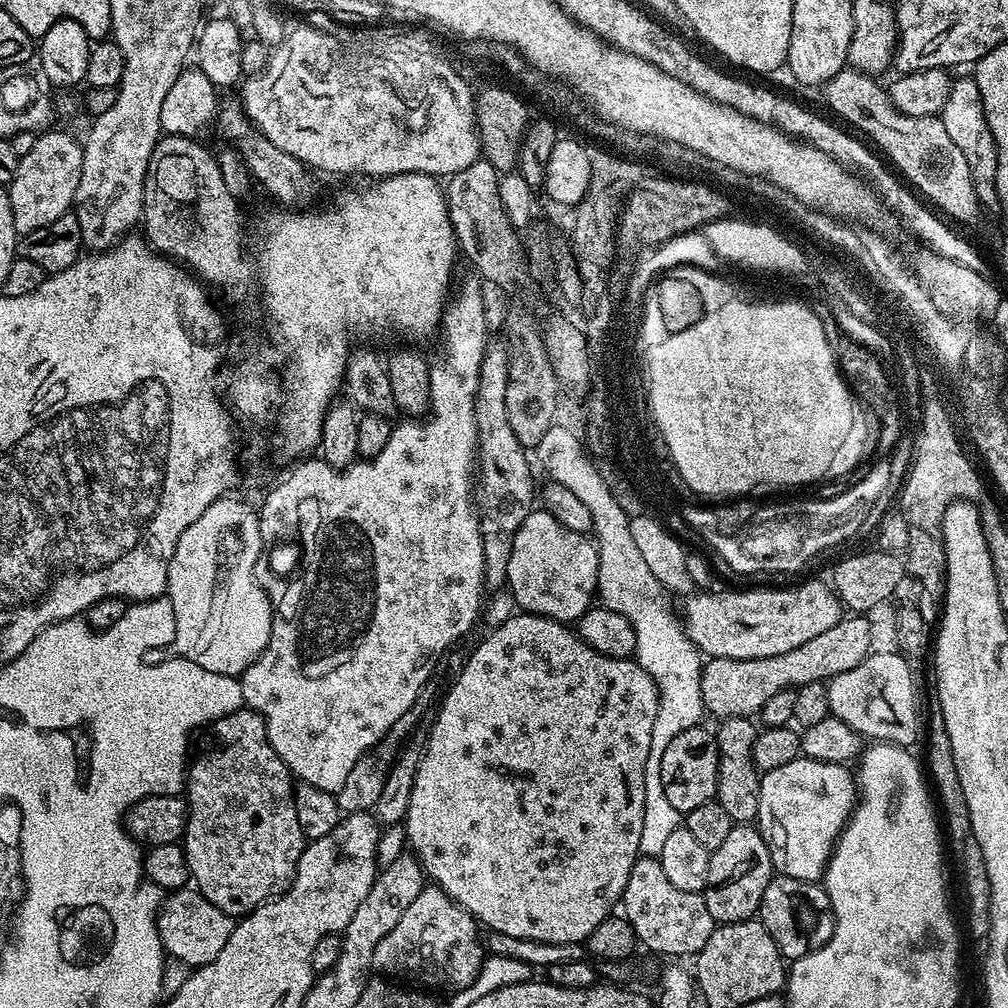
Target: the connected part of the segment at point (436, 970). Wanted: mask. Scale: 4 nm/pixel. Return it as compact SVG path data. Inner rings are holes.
M425 886L418 898L410 902L406 914L398 918L398 926L394 926L394 930L390 930L390 934L378 942L372 959L373 969L385 977L399 978L429 989L468 988L478 978L480 966L486 957L481 941L476 941L476 928L477 920L464 907L454 903L440 888Z

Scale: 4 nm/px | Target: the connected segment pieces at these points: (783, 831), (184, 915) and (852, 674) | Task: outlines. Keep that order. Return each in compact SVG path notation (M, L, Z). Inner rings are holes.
M797 758L761 775L756 820L779 875L809 882L823 877L836 840L858 800L858 780L848 770L834 762Z
M185 886L173 891L172 896L163 901L156 918L156 932L160 936L160 945L173 960L181 960L193 966L209 964L222 954L226 938L230 938L234 927L233 917L228 916L218 906L214 906L201 892Z
M872 652L860 660L858 666L854 666L854 670L846 670L831 677L827 686L829 713L846 722L846 726L859 732L861 737L901 746L912 746L915 742L916 735L920 732L920 712L916 709L918 686L914 682L910 666L897 652Z

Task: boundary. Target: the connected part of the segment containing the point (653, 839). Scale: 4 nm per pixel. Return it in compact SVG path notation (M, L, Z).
M555 428L555 431L548 432L540 445L540 456L543 456L546 468L551 468L555 473L555 481L566 486L567 490L575 495L590 510L590 518L593 520L592 529L594 531L594 543L596 553L600 559L598 566L598 596L603 607L614 610L622 614L634 626L634 638L636 648L634 659L636 663L650 674L650 678L656 683L656 689L660 692L658 698L658 712L654 718L654 734L650 734L650 754L646 758L646 806L644 807L644 817L642 818L642 834L640 835L640 851L643 855L659 857L662 845L666 843L666 837L674 834L676 828L681 827L682 813L674 810L674 806L666 798L666 790L662 790L662 754L666 754L666 746L670 746L670 741L682 734L682 730L690 730L701 723L700 716L705 715L704 703L702 702L702 690L700 689L700 670L702 667L702 653L697 648L688 635L684 633L684 626L679 615L676 616L668 609L668 604L663 600L662 589L659 582L650 574L643 560L638 546L634 543L634 537L628 532L628 525L625 524L623 512L616 508L615 501L605 492L604 486L596 476L596 472L589 468L587 460L584 460L583 453L576 447L576 442L568 432Z

